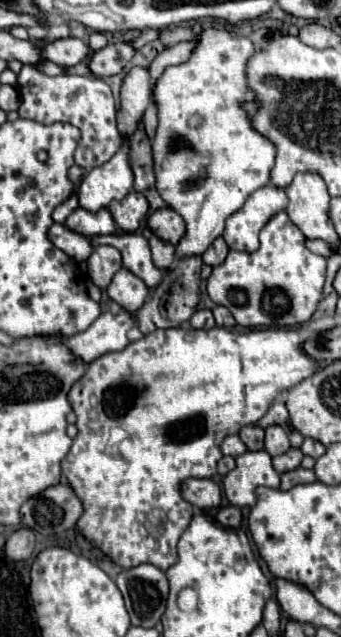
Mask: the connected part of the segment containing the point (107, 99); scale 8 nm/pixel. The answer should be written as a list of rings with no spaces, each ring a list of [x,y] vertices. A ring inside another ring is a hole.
[[[22,65],[18,73],[16,89],[20,93],[20,119],[32,119],[38,123],[56,123],[64,121],[80,129],[80,147],[76,149],[76,165],[80,165],[86,173],[110,157],[114,157],[120,149],[122,137],[116,127],[116,109],[110,87],[98,77],[80,77],[80,75],[58,75],[48,77],[36,71],[32,65]]]

